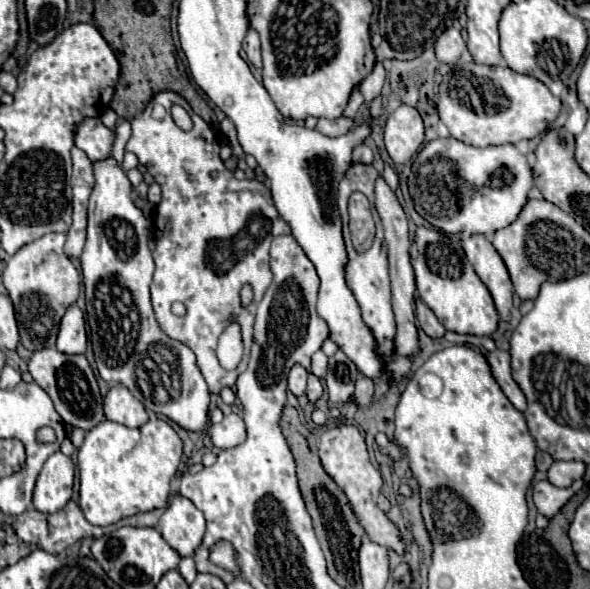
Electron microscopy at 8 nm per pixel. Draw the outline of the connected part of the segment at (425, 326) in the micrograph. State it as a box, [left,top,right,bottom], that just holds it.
[415,297,445,337]

